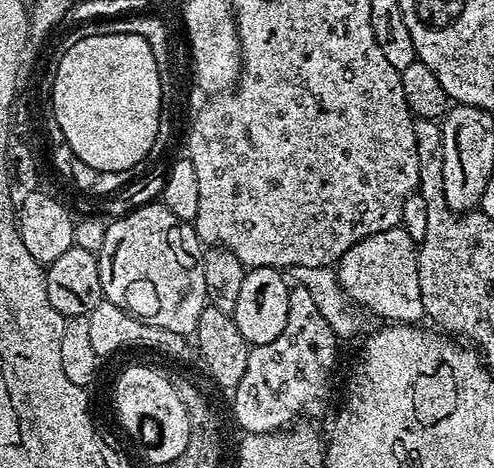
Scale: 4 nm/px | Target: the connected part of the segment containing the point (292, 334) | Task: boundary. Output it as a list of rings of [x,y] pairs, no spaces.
[[[289,286],[288,312],[282,333],[278,333],[278,337],[274,337],[274,341],[266,345],[249,346],[246,371],[231,392],[232,415],[241,427],[241,432],[257,435],[266,431],[279,431],[299,420],[303,411],[318,406],[328,395],[328,382],[331,381],[332,370],[336,367],[336,342],[338,336],[326,321],[326,317],[322,317],[318,304],[314,302],[314,296],[307,289]]]

